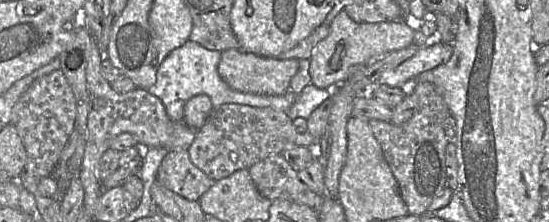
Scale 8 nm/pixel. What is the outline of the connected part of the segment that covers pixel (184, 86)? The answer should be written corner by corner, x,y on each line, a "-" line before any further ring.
188,40
184,45
171,51
163,60
157,70
155,84
147,91
163,102
168,116
173,121
183,120
186,102
198,94
208,95
214,107
226,103
237,103
253,107
271,107
286,112
294,103
296,94
291,90
281,95
263,95
232,89
218,73
220,59
220,51
209,50
197,42

